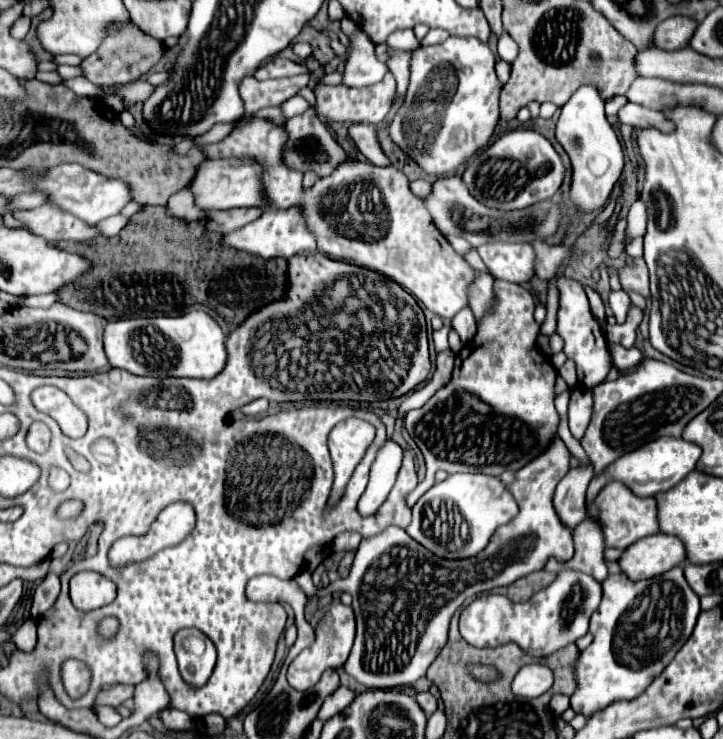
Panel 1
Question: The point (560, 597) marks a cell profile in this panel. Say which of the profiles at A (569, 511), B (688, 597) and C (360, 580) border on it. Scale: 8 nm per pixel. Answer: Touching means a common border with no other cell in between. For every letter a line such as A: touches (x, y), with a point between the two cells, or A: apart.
A: apart
B: touches (596, 608)
C: touches (477, 596)

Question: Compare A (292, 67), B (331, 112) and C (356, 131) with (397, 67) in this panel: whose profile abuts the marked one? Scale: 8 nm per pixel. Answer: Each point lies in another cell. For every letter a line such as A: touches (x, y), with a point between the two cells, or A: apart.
A: apart
B: touches (395, 83)
C: apart

